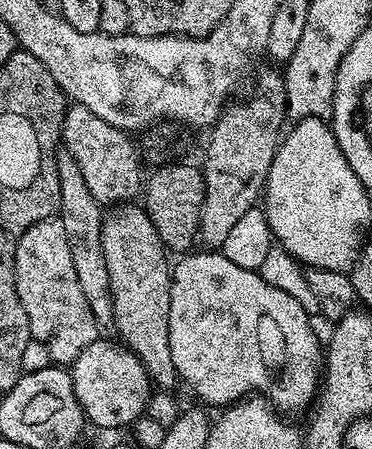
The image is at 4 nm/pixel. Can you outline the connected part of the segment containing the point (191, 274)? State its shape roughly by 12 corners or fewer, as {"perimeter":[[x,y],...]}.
{"perimeter":[[220,251],[169,278],[171,363],[206,406],[301,413],[323,345]]}

